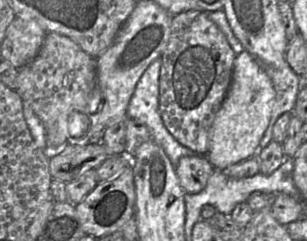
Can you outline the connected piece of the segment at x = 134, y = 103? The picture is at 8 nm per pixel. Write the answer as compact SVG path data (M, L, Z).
M155 59L140 77L127 108L127 117L136 118L148 126L154 141L164 150L175 166L182 157L197 155L194 151L180 144L166 128L159 112L159 76L162 60Z

